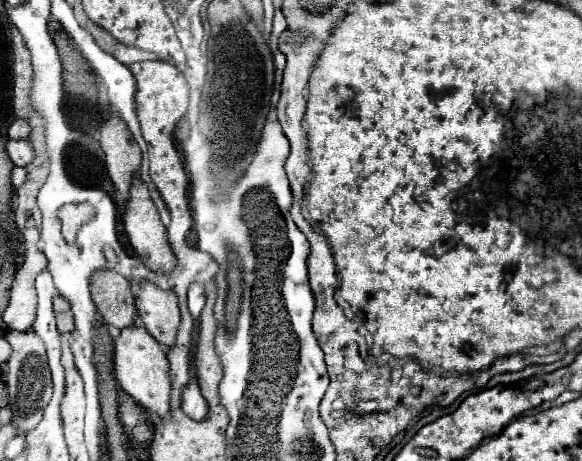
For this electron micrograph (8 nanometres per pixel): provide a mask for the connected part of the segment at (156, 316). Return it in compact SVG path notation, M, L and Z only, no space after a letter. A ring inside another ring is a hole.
M150 281L142 283L142 291L136 295L138 315L148 329L148 333L162 343L164 351L174 345L180 327L178 297L174 291L162 291Z

